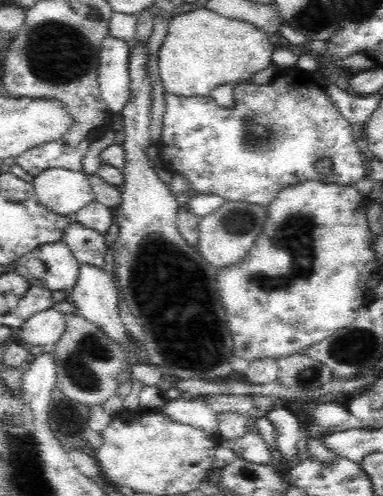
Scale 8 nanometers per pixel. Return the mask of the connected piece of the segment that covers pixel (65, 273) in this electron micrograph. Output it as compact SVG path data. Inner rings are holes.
M62 240L43 244L36 250L24 254L16 264L16 272L30 278L30 282L36 286L50 290L65 290L74 288L80 274L80 264L72 249ZM32 260L38 260L44 266L42 278L30 277L28 262Z

